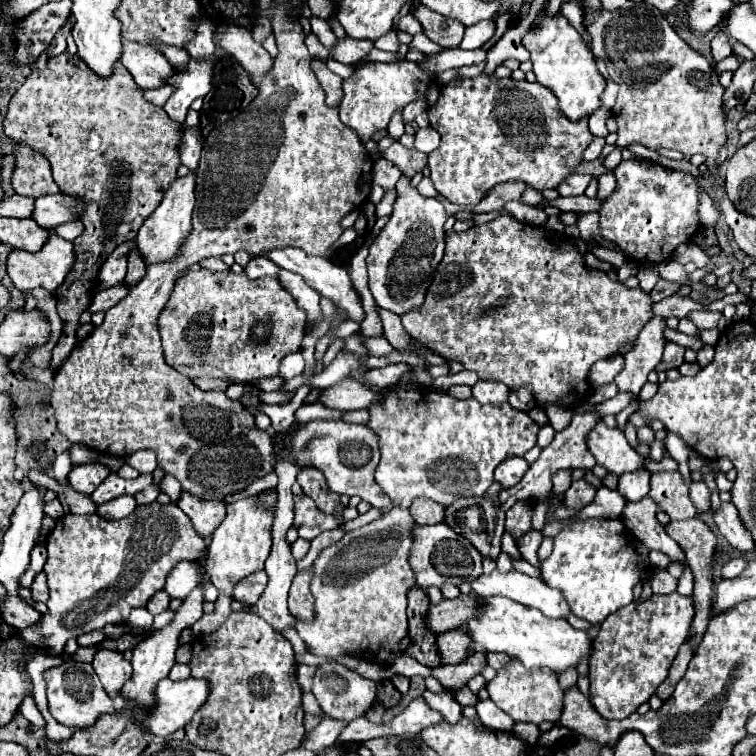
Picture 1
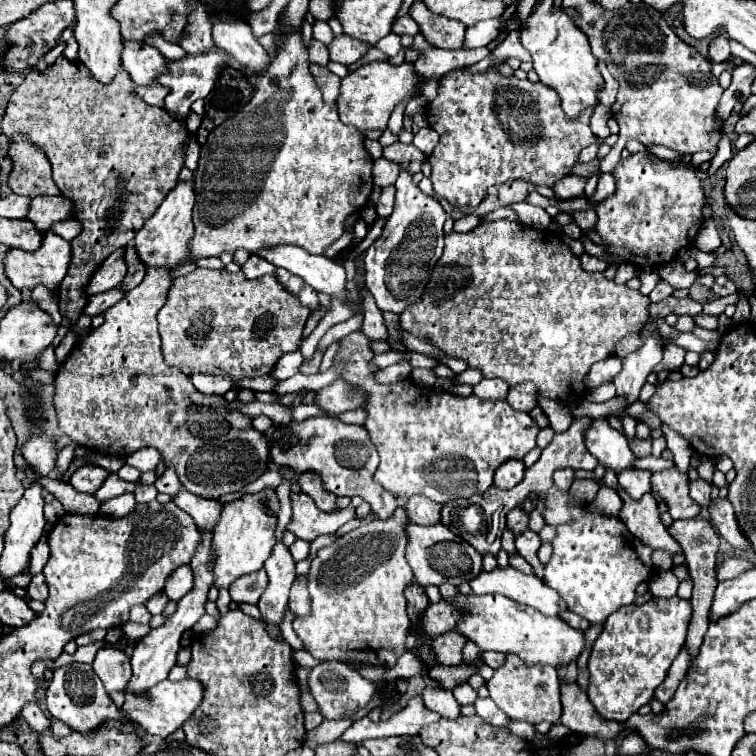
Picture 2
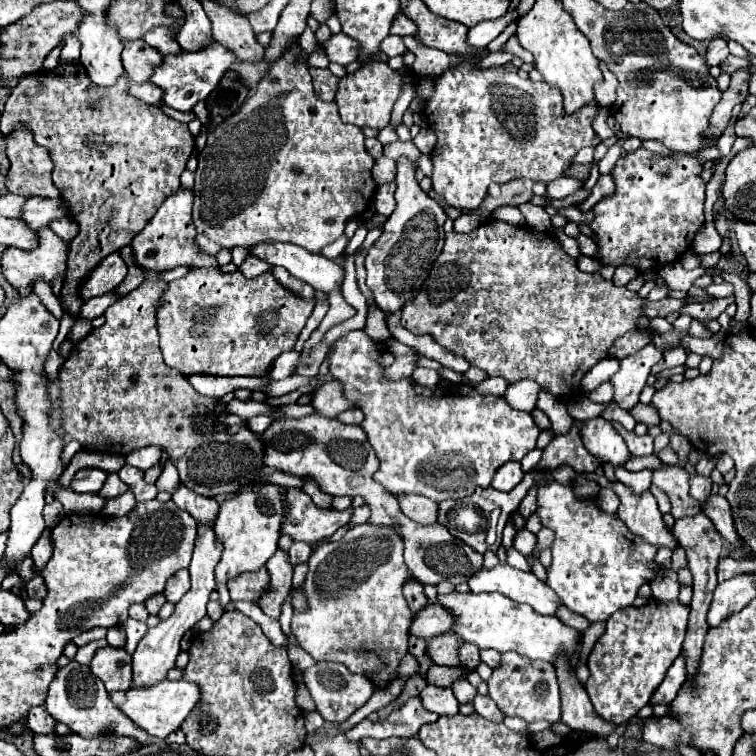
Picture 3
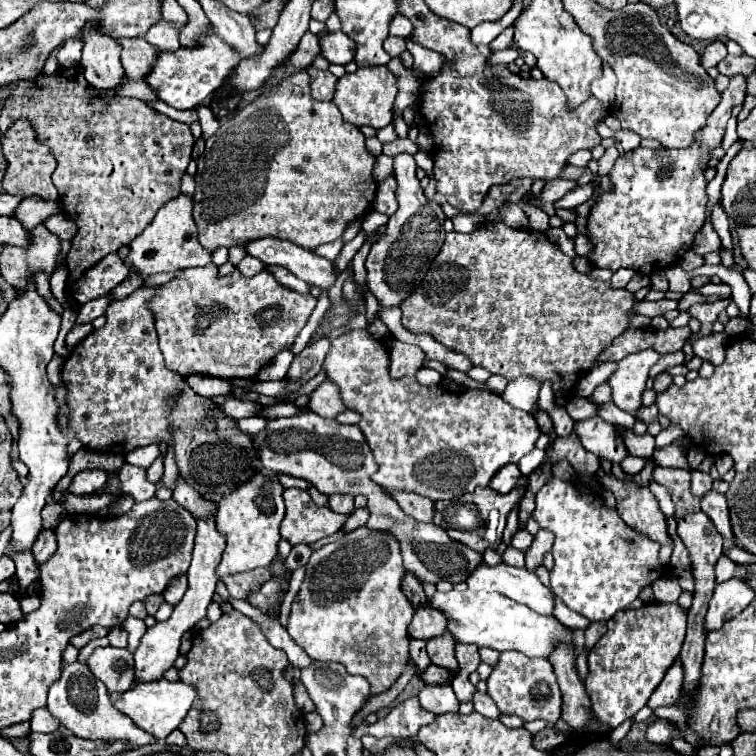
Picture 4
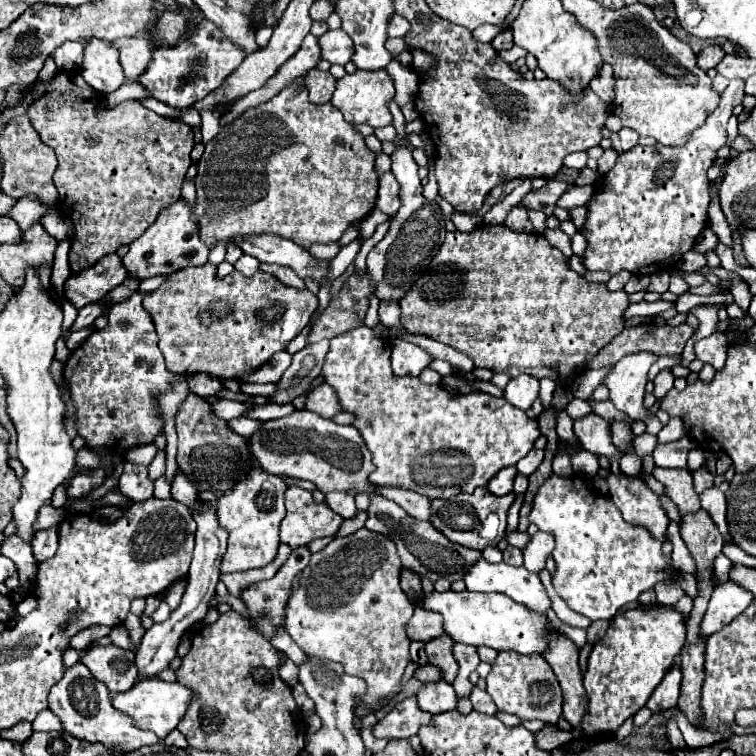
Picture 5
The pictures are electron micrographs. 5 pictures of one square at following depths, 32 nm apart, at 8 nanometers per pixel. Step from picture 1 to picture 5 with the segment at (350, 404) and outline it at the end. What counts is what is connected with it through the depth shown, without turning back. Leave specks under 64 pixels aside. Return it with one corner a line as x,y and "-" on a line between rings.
318,384
306,396
306,410
312,410
324,418
332,418
334,414
340,412
340,404
338,404
332,388
328,388
328,384

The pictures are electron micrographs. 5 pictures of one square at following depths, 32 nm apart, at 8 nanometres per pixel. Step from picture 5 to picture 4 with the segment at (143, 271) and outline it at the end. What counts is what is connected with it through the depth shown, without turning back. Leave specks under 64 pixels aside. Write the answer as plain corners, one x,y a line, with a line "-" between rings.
180,194
176,200
170,200
166,206
162,206
154,222
136,240
132,240
124,262
142,278
158,272
174,272
190,266
210,264
210,252
198,242
198,230
192,220
192,200

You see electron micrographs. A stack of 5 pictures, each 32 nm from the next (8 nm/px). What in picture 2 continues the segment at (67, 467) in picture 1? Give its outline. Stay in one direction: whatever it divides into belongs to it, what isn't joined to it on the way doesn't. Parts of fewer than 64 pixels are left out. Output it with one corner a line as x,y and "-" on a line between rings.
74,442
69,444
63,450
61,450
58,454
58,458
56,461
56,468
54,472
52,472
51,476
54,479
61,480
62,476
68,470
73,458
74,458
74,450
78,445

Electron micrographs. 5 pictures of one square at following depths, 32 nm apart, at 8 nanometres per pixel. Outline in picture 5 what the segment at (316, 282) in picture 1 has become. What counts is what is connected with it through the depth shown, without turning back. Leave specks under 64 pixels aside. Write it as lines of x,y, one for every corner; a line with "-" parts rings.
248,234
248,236
236,236
232,240
244,254
250,254
258,258
260,262
272,262
272,264
284,264
290,266
298,276
306,278
312,276
318,284
322,282
322,276
328,272
328,262
312,258
306,248
294,244
288,238
282,238
278,234

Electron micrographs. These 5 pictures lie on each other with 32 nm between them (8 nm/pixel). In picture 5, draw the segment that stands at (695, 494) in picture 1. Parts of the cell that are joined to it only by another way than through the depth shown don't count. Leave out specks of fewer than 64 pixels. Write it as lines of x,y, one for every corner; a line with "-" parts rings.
698,468
698,470
692,472
692,474
694,474
694,488
696,488
698,494
704,492
704,488
714,486
714,476
712,476
706,468

